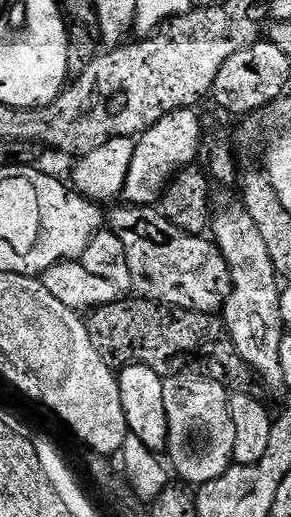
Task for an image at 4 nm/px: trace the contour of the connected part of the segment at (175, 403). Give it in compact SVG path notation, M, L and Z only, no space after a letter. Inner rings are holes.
M187 375L165 377L162 403L166 403L166 423L168 424L166 457L169 457L167 460L170 462L171 472L175 476L177 473L181 477L179 480L185 486L206 485L232 468L234 419L230 394L225 385Z

